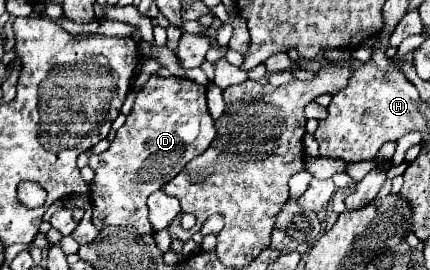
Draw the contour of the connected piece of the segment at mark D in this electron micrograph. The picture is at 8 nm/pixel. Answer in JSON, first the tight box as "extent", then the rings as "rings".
{"extent":[87,76,215,234],"rings":[[[151,76],[147,84],[137,94],[135,106],[131,114],[127,116],[125,124],[117,130],[115,140],[111,146],[97,156],[91,156],[87,166],[95,170],[95,178],[91,180],[91,206],[93,206],[93,224],[101,230],[105,226],[133,226],[137,232],[149,234],[153,228],[147,220],[147,198],[163,188],[169,180],[173,180],[179,170],[197,154],[203,154],[205,146],[215,138],[215,124],[213,118],[207,112],[207,98],[205,98],[205,86],[195,84],[185,78],[159,78]]]}

